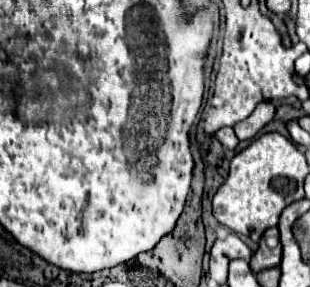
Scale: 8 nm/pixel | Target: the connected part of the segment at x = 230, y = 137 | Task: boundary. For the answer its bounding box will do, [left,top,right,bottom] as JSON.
[216,128,238,150]

